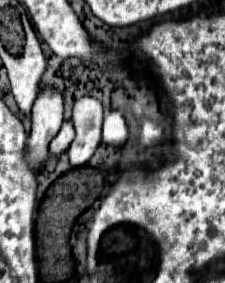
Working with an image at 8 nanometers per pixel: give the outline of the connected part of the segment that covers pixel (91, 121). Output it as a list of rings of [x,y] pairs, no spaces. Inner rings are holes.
[[[81,97],[73,105],[71,123],[75,127],[75,139],[67,151],[71,167],[87,165],[95,149],[101,143],[103,125],[103,105],[95,97]]]

